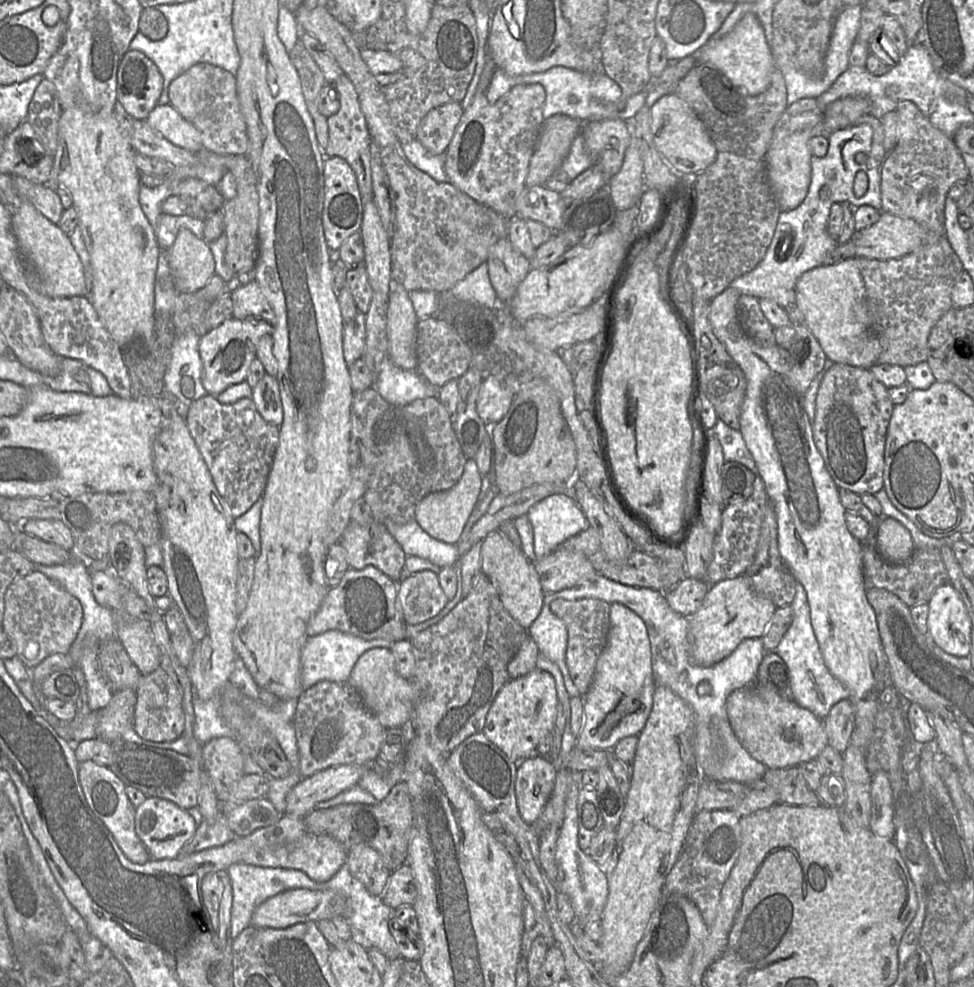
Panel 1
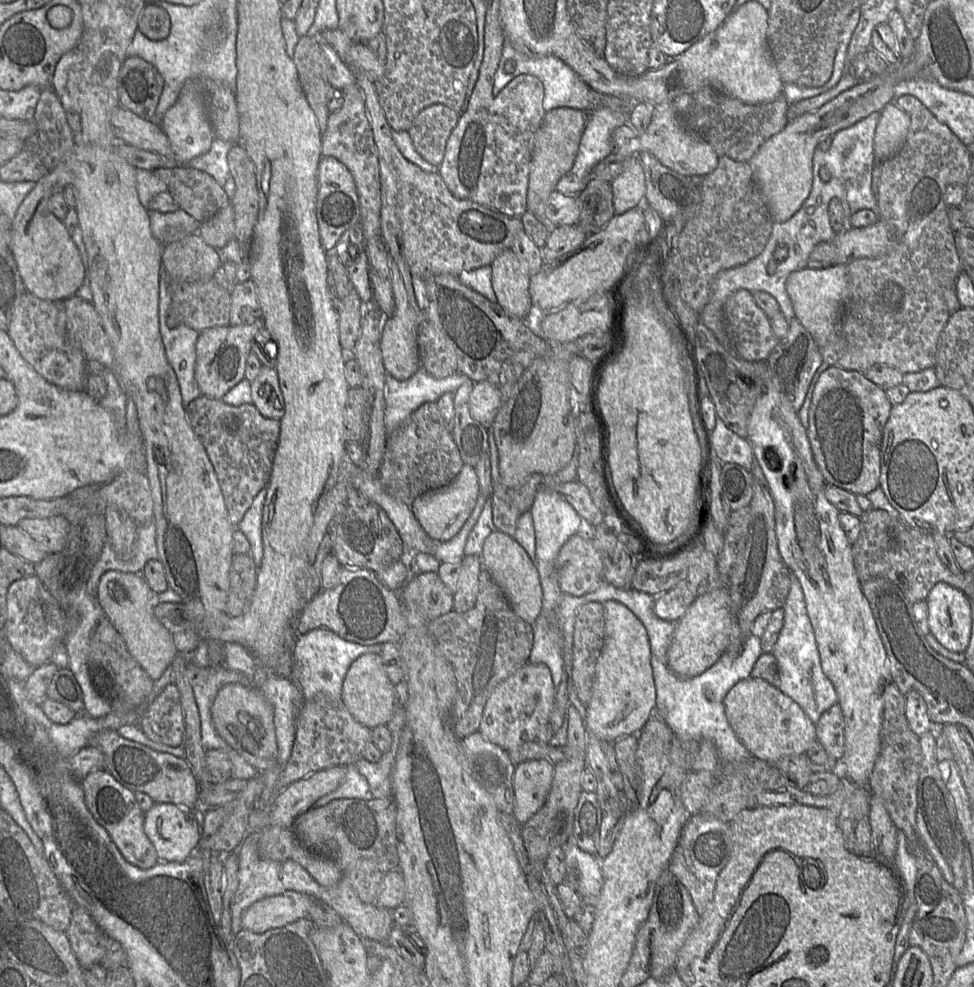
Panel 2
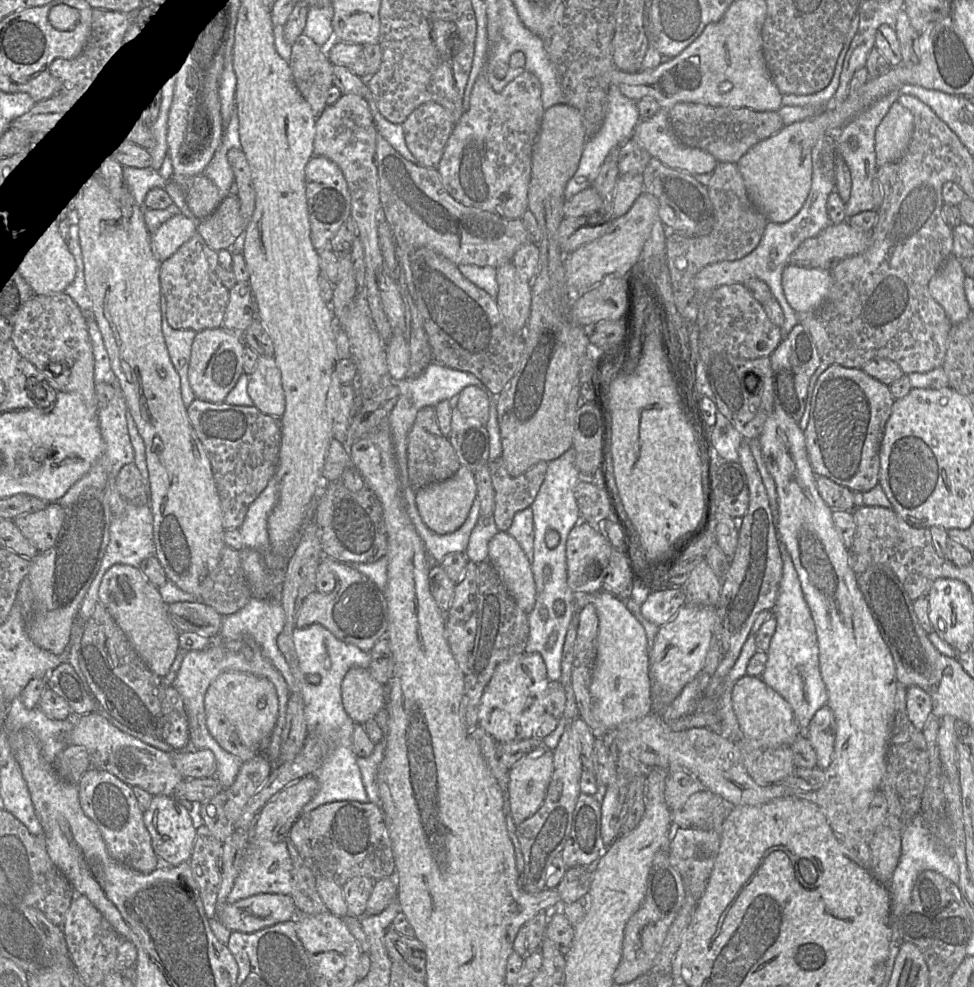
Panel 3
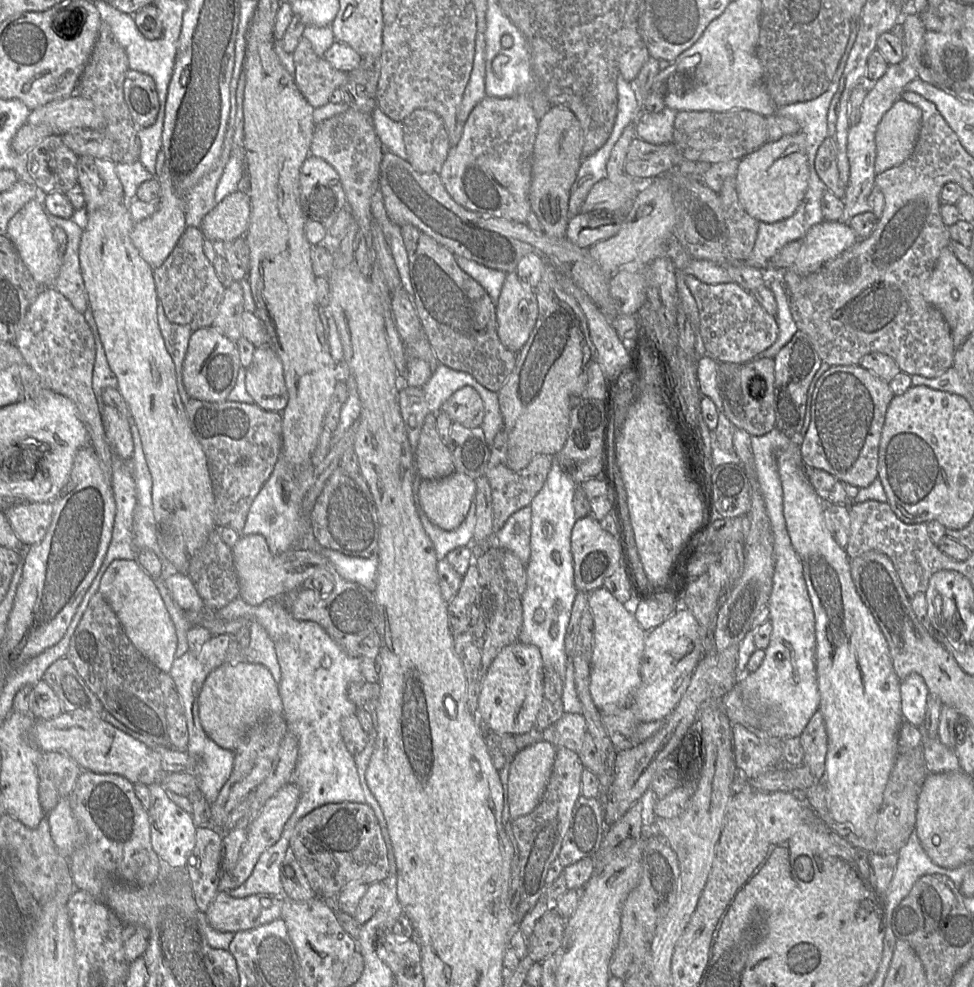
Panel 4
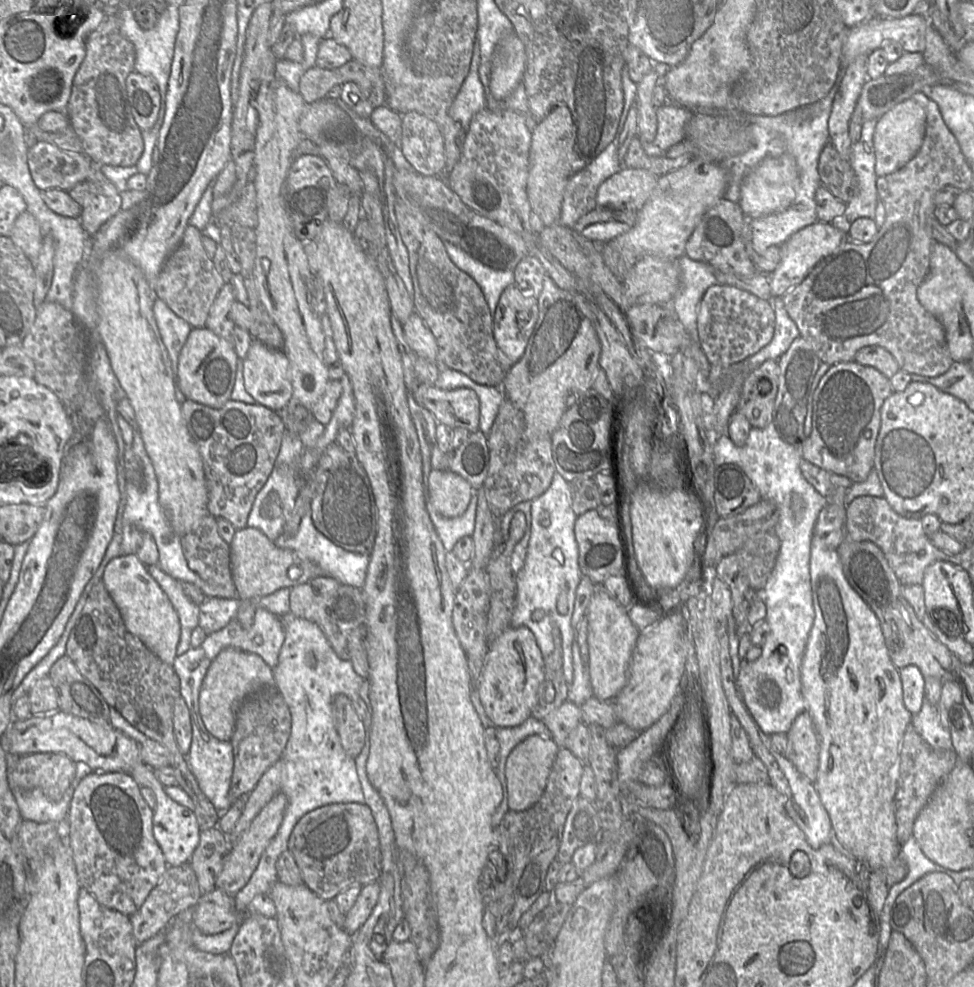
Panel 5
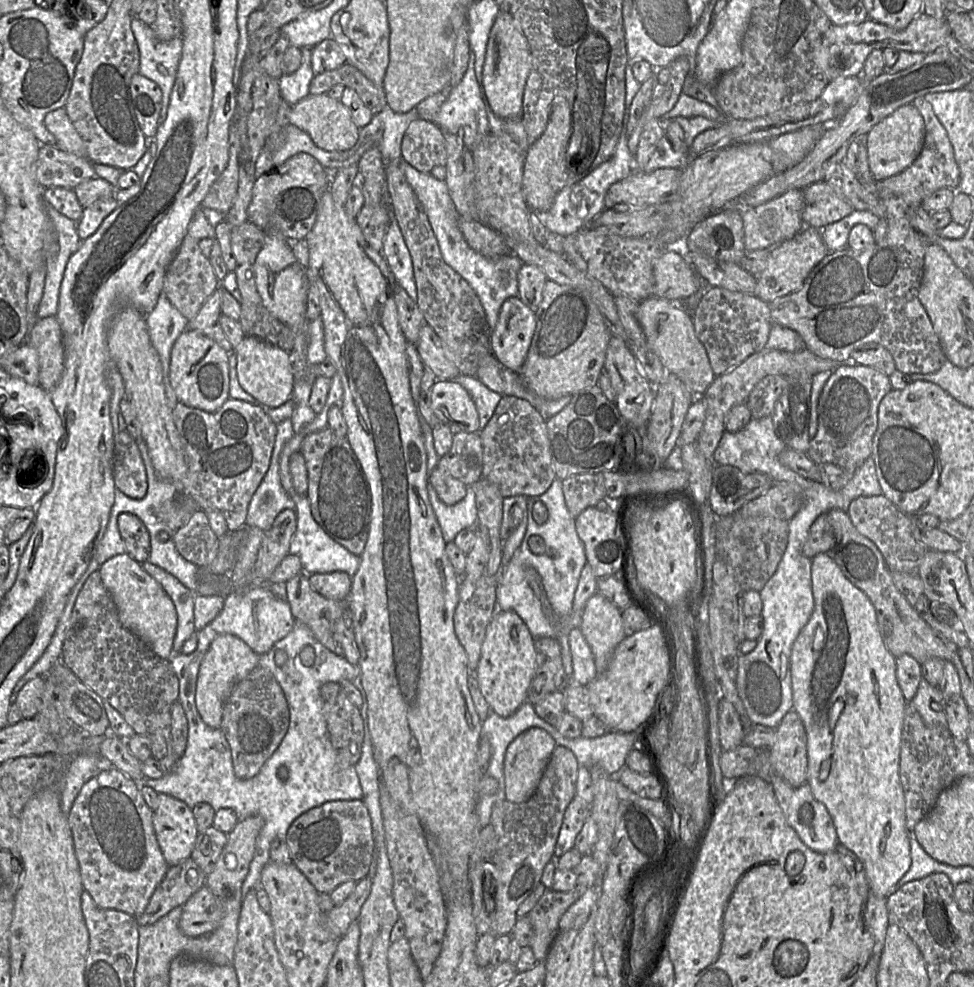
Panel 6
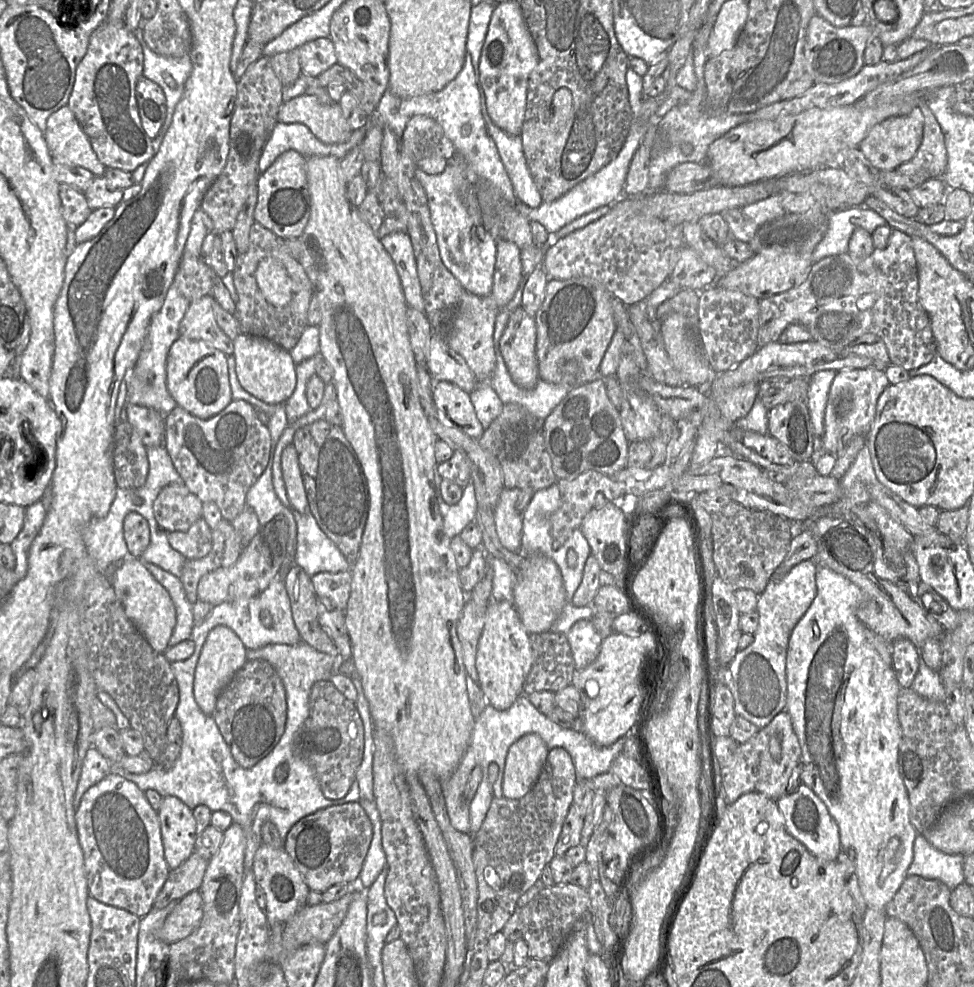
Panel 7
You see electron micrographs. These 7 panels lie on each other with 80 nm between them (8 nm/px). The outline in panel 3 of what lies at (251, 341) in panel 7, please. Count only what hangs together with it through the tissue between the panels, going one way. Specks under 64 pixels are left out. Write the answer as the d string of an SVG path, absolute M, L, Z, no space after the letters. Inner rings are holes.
M258 355L254 371L248 375L247 391L262 413L281 418L286 409L281 371L274 357Z

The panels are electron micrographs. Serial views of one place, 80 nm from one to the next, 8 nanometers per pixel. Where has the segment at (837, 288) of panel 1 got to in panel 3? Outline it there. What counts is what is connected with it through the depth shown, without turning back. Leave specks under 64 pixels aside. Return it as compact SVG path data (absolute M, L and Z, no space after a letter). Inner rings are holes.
M787 265L782 272L782 289L798 315L818 308L831 288L830 270Z

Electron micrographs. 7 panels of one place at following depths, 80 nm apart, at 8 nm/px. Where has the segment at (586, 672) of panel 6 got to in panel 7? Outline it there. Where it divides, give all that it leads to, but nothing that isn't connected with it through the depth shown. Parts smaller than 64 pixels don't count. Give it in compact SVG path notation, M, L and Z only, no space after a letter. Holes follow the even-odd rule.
M591 619L577 621L566 635L575 670L587 667L597 658L603 638L596 631Z

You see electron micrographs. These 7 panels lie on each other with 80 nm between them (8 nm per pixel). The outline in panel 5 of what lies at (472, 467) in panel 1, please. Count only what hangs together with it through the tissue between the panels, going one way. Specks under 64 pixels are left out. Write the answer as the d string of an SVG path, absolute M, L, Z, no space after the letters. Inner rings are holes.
M450 470L430 471L428 497L434 508L446 518L462 515L471 500L473 488L461 475Z

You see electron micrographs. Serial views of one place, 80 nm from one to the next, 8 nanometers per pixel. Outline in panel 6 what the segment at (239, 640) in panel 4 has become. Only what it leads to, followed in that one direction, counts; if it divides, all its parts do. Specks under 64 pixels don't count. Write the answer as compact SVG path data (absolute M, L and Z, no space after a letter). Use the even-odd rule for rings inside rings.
M268 583L235 589L224 598L224 605L218 616L203 629L196 630L197 649L200 649L202 655L206 653L206 644L216 632L233 631L230 634L238 637L253 652L261 655L285 638L292 631L295 622L288 600L276 598L268 588Z

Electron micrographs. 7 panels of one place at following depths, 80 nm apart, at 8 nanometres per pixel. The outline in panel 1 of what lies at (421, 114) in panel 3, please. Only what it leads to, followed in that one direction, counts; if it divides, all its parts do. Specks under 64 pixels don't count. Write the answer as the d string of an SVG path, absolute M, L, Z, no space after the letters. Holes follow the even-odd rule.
M460 102L431 109L420 121L415 138L432 154L444 153L464 113Z

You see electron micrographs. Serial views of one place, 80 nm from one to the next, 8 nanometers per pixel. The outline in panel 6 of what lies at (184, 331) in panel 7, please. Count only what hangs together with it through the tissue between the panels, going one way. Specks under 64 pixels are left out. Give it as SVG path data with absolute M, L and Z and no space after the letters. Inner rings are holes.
M219 286L205 301L198 314L188 320L187 329L197 330L209 338L213 339L226 352L234 352L230 341L225 336L219 322L221 311L221 293Z

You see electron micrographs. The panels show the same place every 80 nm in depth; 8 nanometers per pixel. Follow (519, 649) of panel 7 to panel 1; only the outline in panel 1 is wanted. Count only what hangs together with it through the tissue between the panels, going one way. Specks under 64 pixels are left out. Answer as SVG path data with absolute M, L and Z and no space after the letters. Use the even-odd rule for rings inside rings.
M533 671L510 679L497 693L486 715L483 734L514 762L520 762L536 753L542 737L551 733L558 696L554 678L547 671Z

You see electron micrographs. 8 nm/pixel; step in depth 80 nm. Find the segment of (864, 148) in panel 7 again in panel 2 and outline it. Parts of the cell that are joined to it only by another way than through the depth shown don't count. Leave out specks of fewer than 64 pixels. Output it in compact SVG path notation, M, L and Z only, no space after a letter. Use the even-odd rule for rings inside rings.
M895 101L886 104L874 136L874 155L876 160L883 162L895 156L903 147L911 118Z

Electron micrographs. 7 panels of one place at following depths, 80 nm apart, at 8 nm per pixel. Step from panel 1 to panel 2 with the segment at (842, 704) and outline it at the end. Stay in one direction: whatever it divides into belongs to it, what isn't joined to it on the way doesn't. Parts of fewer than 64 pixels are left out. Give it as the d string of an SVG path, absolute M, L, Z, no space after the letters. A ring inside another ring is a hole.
M838 703L827 709L815 723L816 739L826 752L840 761L845 750L845 722Z

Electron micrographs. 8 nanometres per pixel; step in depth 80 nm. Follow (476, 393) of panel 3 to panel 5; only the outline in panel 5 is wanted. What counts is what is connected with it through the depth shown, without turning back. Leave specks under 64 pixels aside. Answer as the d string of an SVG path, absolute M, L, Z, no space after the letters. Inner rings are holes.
M419 385L412 395L419 405L433 415L437 423L442 423L452 430L479 430L480 401L472 389L443 390L436 386Z

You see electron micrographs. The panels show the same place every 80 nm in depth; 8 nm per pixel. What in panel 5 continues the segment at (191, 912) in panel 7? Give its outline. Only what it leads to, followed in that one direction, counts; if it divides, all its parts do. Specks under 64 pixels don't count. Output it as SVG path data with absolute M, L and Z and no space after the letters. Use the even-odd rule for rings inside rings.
M220 889L201 895L192 911L193 927L204 934L219 934L239 922L234 897Z

